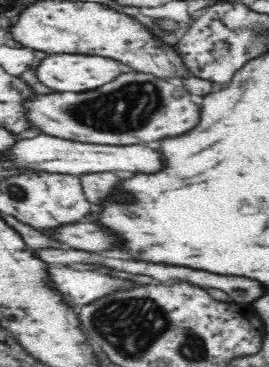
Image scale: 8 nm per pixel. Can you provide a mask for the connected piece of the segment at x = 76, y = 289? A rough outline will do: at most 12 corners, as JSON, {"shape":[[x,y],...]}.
{"shape":[[51,269],[53,289],[67,305],[91,305],[133,289],[99,271]]}

